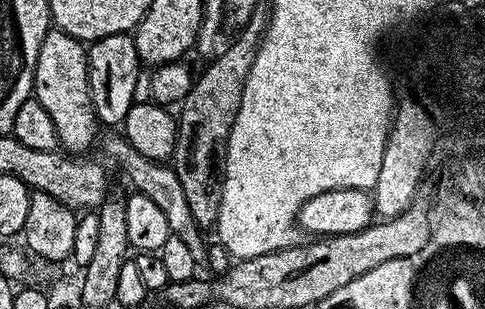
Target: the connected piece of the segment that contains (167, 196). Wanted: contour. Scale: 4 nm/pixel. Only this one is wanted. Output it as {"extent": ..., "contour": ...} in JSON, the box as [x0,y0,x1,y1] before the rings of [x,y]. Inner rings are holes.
{"extent":[100,130,208,268],"contour":[[[110,130],[105,137],[100,140],[100,147],[102,146],[105,154],[114,160],[123,172],[126,174],[132,188],[143,194],[144,197],[150,198],[152,202],[157,203],[162,209],[162,214],[166,216],[166,220],[170,225],[170,230],[173,236],[182,239],[186,246],[190,249],[190,254],[193,255],[194,262],[198,268],[204,268],[208,262],[208,250],[202,240],[202,230],[196,223],[190,212],[190,205],[186,200],[186,195],[182,189],[180,180],[173,170],[171,165],[167,163],[146,158],[130,146],[125,137],[117,131]]]}

